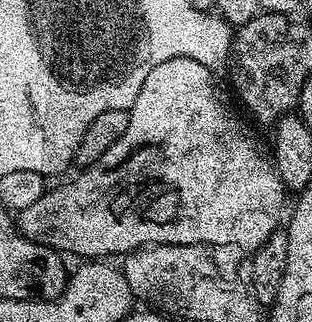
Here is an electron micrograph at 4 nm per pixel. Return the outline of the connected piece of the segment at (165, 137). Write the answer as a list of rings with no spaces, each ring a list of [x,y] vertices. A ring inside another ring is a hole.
[[[186,55],[160,61],[160,65],[156,65],[156,69],[148,73],[148,77],[144,77],[144,85],[140,85],[140,93],[134,104],[130,106],[129,112],[128,129],[124,129],[122,136],[95,163],[79,170],[77,172],[79,175],[75,179],[70,179],[59,187],[51,186],[36,201],[32,201],[32,205],[17,212],[16,226],[25,239],[43,243],[46,247],[53,247],[58,253],[71,251],[74,255],[86,255],[82,257],[110,257],[106,255],[116,253],[126,255],[142,246],[152,244],[200,244],[218,249],[228,246],[230,247],[228,249],[257,252],[270,240],[272,233],[279,230],[281,223],[278,222],[281,219],[283,222],[282,206],[286,203],[288,192],[282,186],[278,171],[274,164],[263,158],[250,131],[247,131],[238,119],[234,119],[234,111],[230,111],[230,103],[226,103],[226,95],[222,95],[222,91],[214,87],[214,79],[210,79],[210,75],[206,75],[206,71],[198,67],[198,61],[192,61]]]

